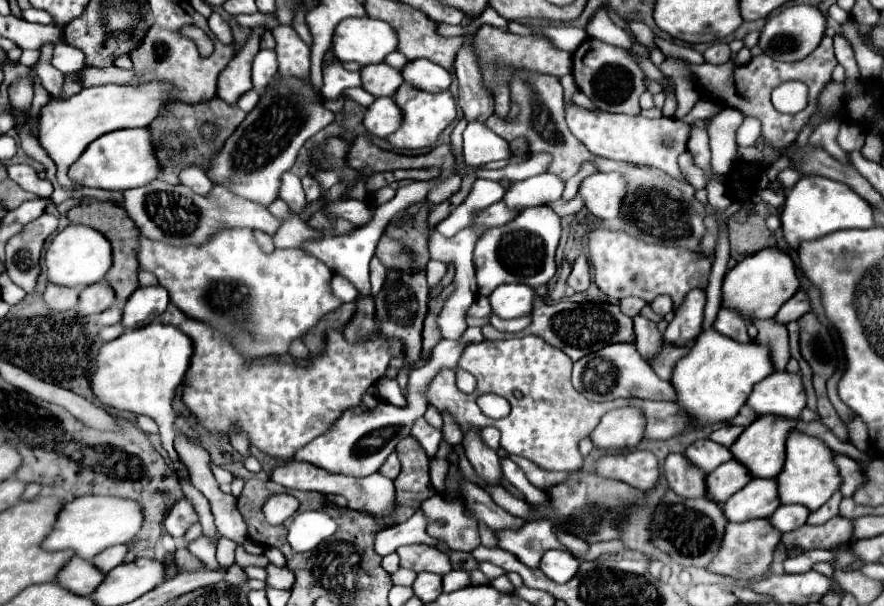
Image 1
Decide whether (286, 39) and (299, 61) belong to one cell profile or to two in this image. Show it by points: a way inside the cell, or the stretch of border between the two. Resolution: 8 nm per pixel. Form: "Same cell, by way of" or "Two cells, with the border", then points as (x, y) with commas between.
Same cell, by way of (292, 47), (293, 56)

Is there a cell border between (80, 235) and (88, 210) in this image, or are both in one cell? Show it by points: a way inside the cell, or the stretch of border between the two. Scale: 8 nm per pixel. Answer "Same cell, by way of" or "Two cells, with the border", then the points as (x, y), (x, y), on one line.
Two cells, with the border (71, 224), (95, 228), (110, 240), (112, 265), (110, 271), (107, 271), (104, 280)

